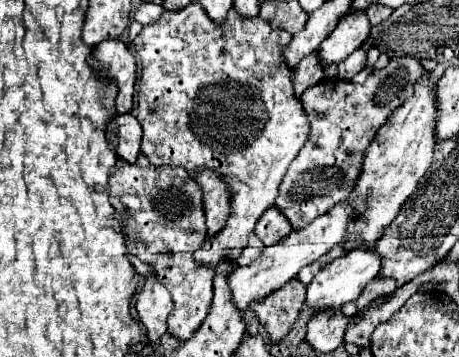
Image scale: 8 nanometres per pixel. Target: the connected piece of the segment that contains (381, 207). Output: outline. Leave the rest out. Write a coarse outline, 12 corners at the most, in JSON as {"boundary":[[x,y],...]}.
{"boundary":[[429,77],[379,129],[343,247],[373,247],[433,165]]}

